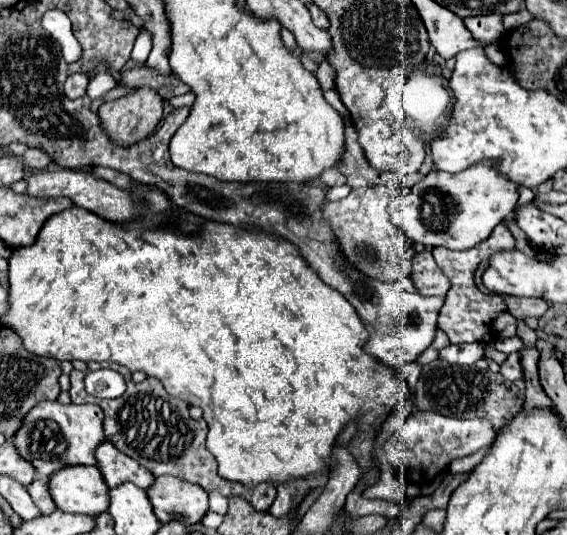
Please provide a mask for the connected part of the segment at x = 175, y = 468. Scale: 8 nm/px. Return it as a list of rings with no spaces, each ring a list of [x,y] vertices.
[[[101,364],[107,368],[117,370],[125,382],[127,382],[127,390],[123,396],[113,398],[113,400],[103,400],[103,398],[93,398],[85,392],[83,386],[83,378],[85,374],[79,370],[71,372],[71,402],[73,404],[99,404],[103,408],[103,430],[105,430],[105,438],[109,442],[113,442],[121,452],[125,452],[127,456],[131,456],[133,460],[137,460],[141,466],[145,466],[149,472],[153,472],[155,476],[161,474],[171,474],[177,476],[181,480],[199,484],[201,488],[205,488],[207,492],[211,490],[221,490],[225,496],[243,496],[255,510],[269,510],[269,506],[275,500],[275,484],[273,482],[263,482],[255,488],[247,488],[239,482],[227,482],[225,478],[219,478],[217,472],[217,462],[215,456],[205,448],[205,436],[207,436],[207,424],[205,420],[193,420],[189,416],[189,404],[173,398],[165,392],[163,384],[157,378],[145,378],[141,384],[133,384],[131,382],[131,372],[123,366],[117,364]]]

